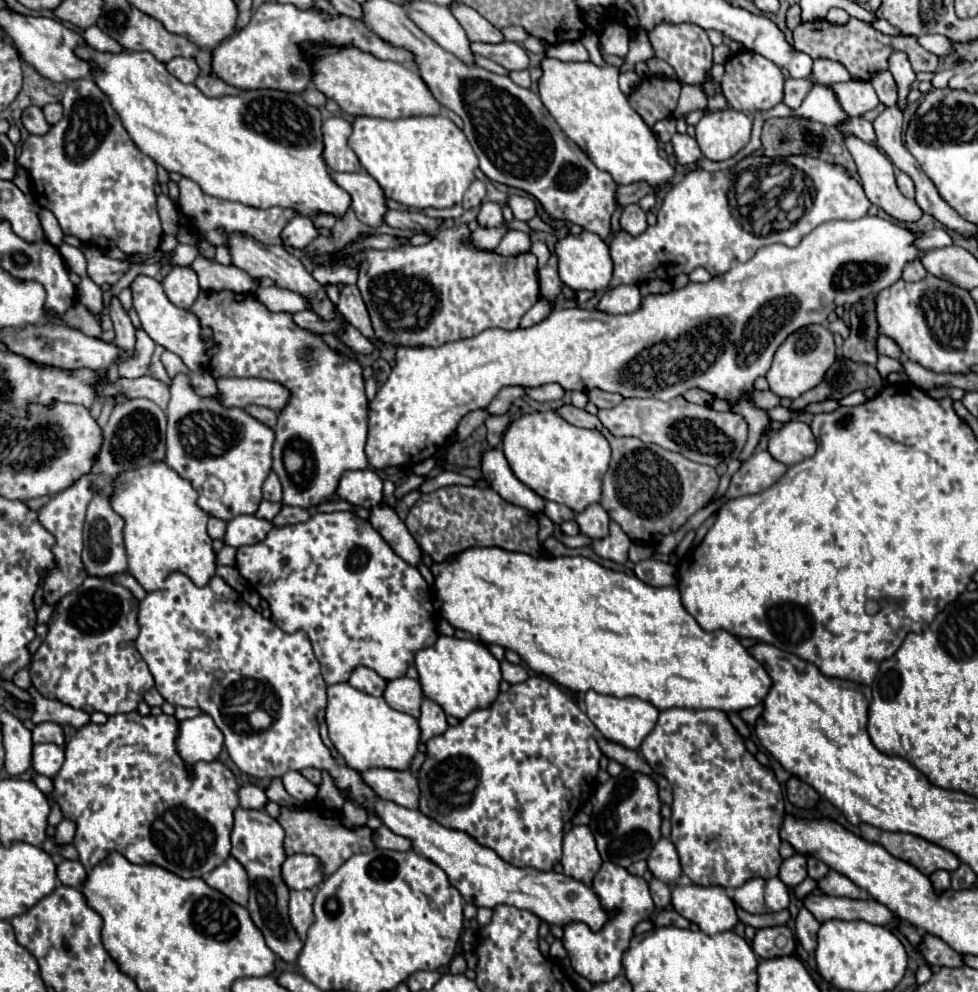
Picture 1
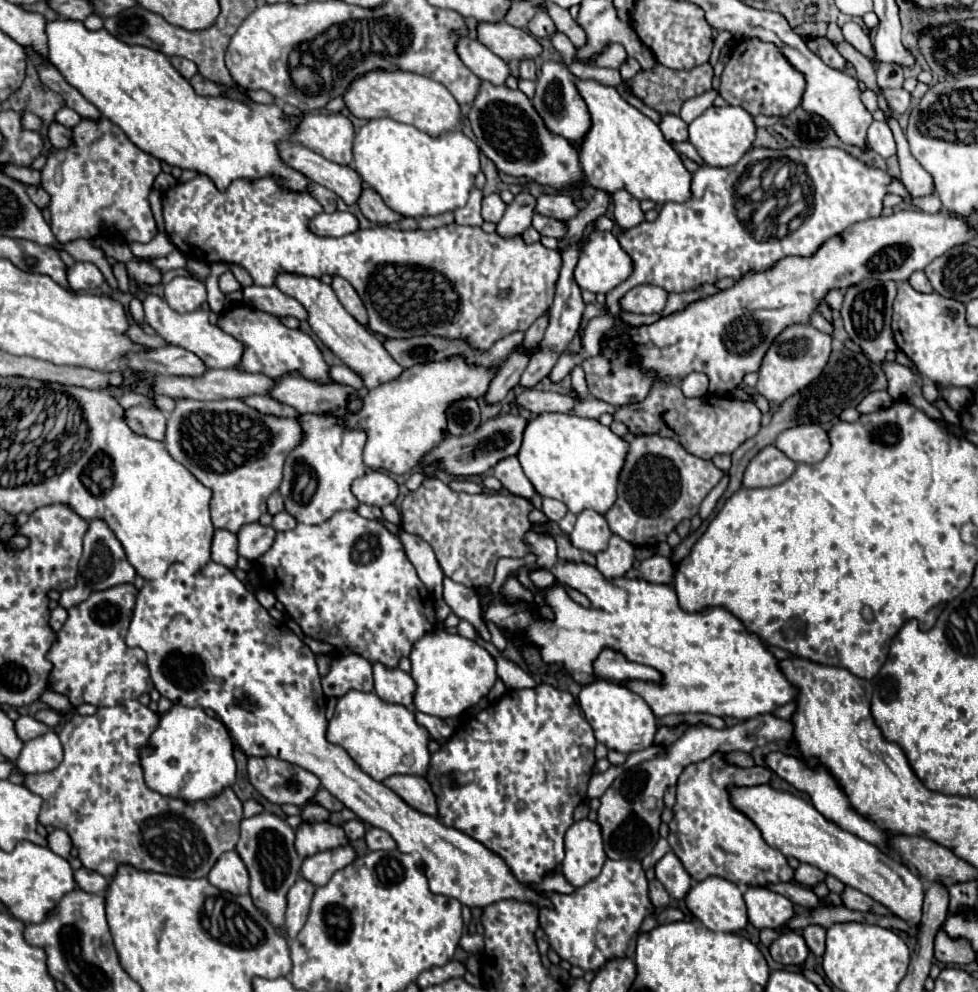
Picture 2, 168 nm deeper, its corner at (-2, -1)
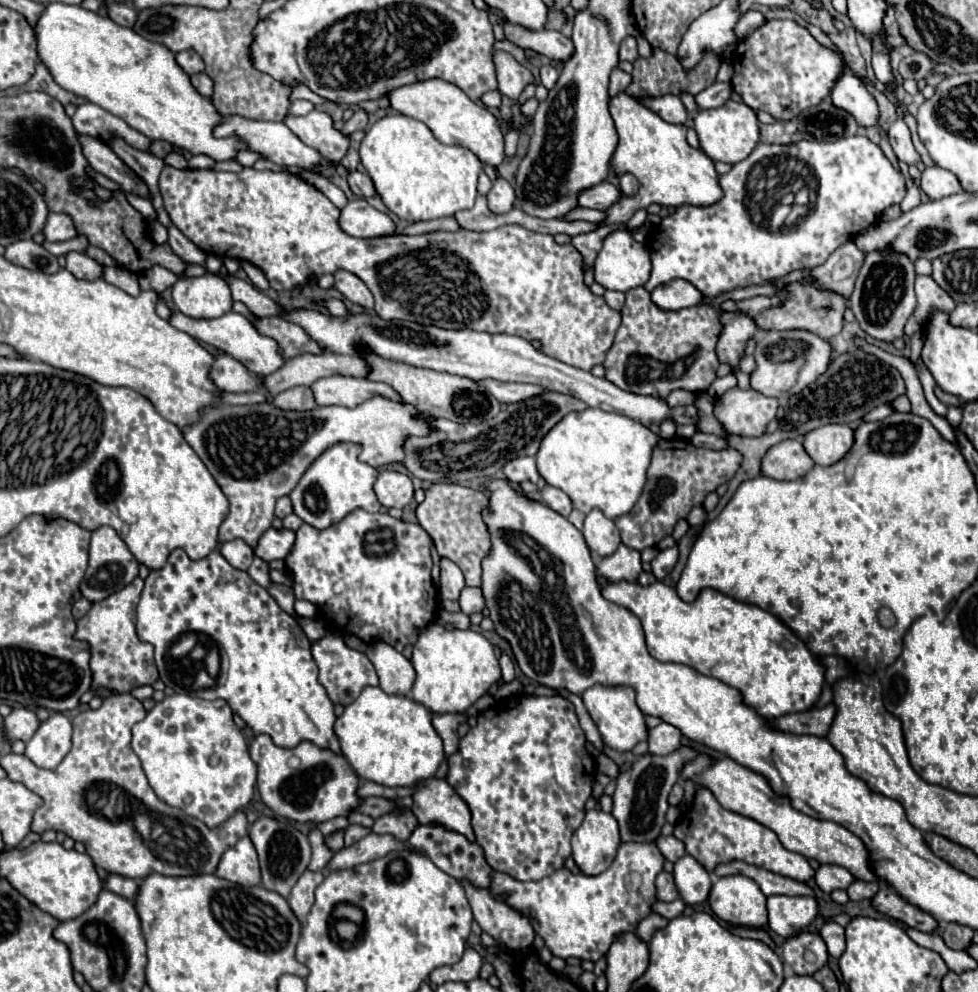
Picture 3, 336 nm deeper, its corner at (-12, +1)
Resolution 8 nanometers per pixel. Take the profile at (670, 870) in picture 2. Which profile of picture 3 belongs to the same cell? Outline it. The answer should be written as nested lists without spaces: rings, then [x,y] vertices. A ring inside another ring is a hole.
[[[689,854],[675,862],[675,884],[685,904],[701,904],[709,898],[711,874]]]

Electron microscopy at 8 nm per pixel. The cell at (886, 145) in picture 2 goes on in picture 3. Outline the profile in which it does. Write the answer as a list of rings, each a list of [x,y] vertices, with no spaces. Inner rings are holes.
[[[895,120],[895,124],[889,128],[889,138],[891,138],[891,146],[893,146],[893,152],[897,154],[897,158],[901,162],[907,162],[907,164],[917,164],[921,160],[919,152],[915,150],[913,142],[911,142],[911,134],[909,134],[909,128],[903,120]]]

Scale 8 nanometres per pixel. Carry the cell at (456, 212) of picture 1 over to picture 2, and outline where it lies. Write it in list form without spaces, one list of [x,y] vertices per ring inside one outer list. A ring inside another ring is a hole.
[[[445,212],[445,214],[439,214],[439,216],[425,216],[419,220],[419,226],[423,230],[431,230],[431,228],[439,228],[439,226],[445,226],[445,224],[451,224],[453,222],[453,212]]]

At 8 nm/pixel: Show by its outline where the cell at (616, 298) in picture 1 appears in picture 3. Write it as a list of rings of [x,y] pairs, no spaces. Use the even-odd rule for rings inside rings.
[[[677,278],[665,286],[655,288],[651,292],[651,298],[663,310],[681,310],[699,304],[703,300],[703,294],[691,282]]]

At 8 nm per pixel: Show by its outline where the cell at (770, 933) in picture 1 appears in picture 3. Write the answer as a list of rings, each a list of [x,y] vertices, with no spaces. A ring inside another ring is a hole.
[[[799,932],[783,944],[783,962],[791,966],[795,974],[813,976],[819,968],[827,964],[829,952],[819,934]]]

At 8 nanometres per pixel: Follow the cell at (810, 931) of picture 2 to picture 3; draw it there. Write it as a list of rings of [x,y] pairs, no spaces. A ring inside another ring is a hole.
[[[827,922],[821,928],[821,938],[827,944],[827,950],[833,958],[839,958],[845,950],[845,928],[839,926],[837,922]]]

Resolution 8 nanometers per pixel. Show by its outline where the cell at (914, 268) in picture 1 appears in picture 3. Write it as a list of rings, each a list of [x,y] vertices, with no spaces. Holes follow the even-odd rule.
[[[917,276],[915,280],[915,294],[917,294],[917,308],[909,316],[909,322],[905,324],[905,334],[913,336],[919,332],[925,322],[933,316],[933,312],[951,312],[955,308],[955,302],[951,296],[937,286],[937,282],[931,276]]]

